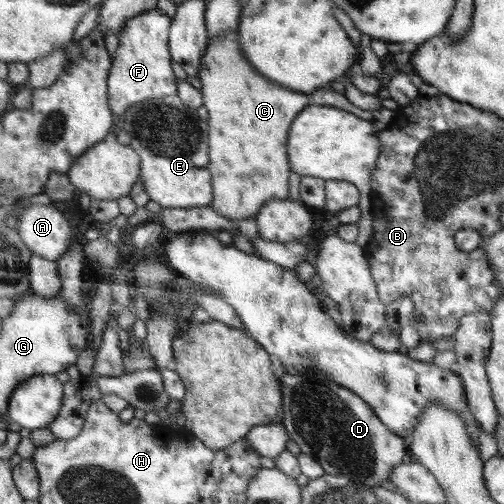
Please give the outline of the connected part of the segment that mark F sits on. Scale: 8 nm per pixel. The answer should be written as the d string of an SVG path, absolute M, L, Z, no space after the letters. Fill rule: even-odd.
M156 8L131 18L119 32L118 49L114 53L114 72L110 72L109 76L109 101L110 104L114 104L114 114L117 117L123 116L134 104L143 102L143 100L151 98L160 99L168 95L176 95L176 88L178 88L176 78L180 72L172 61L170 49L168 48L171 24L172 19L170 16Z

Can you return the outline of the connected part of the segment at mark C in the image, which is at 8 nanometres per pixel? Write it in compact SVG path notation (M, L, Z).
M237 33L214 35L208 40L208 48L202 55L202 65L197 76L202 84L203 105L208 111L208 144L209 164L211 173L213 210L237 225L242 219L256 218L259 209L270 200L290 199L288 192L288 158L286 158L286 138L288 128L296 114L304 110L311 102L303 92L294 92L270 81L258 72L251 64L240 47Z

